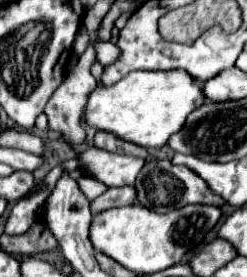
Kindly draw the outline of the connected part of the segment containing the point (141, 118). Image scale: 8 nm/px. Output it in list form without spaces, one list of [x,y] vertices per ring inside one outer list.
[[[184,69],[174,71],[132,71],[120,83],[96,87],[86,105],[86,121],[94,129],[112,131],[124,141],[132,141],[146,149],[158,149],[178,133],[186,117],[206,103],[202,85]]]

